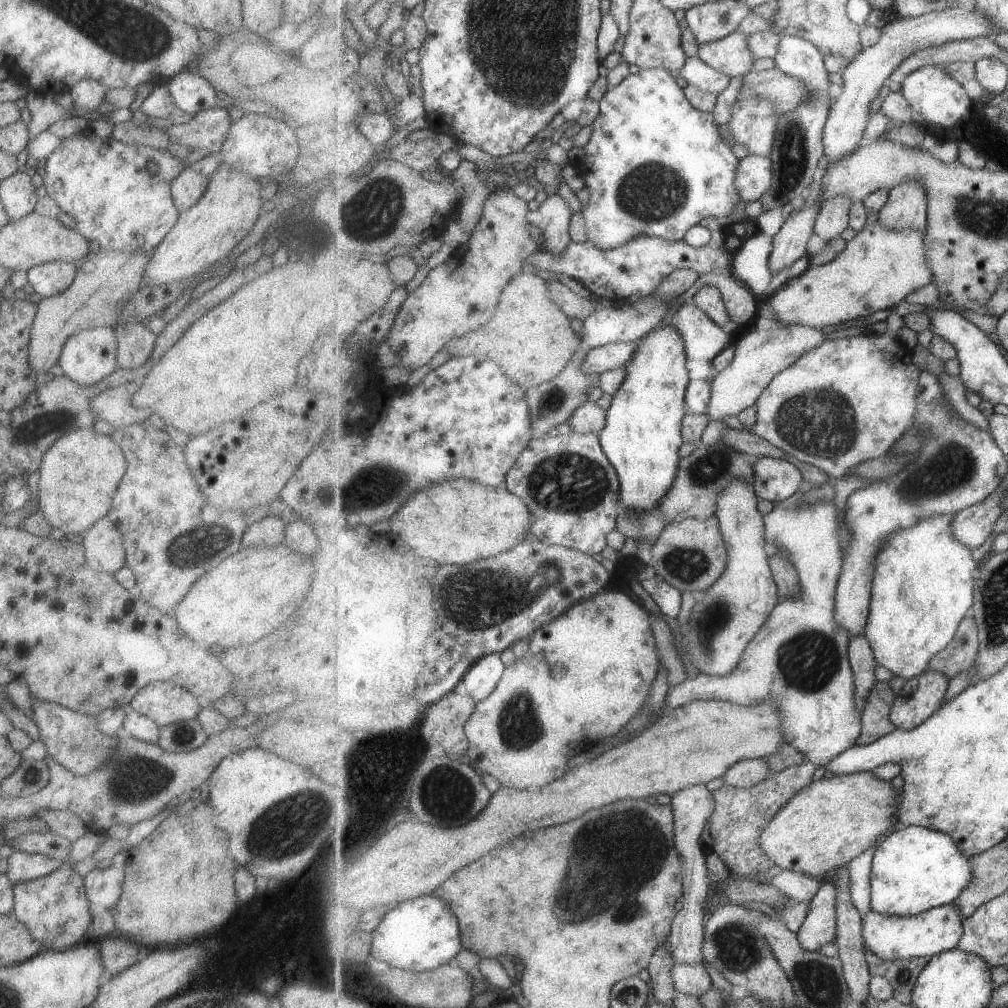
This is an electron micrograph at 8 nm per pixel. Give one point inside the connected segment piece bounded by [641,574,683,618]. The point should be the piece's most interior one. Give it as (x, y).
(668, 598)

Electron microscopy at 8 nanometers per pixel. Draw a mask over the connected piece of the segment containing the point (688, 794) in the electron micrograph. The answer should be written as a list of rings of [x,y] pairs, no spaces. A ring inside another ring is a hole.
[[[703,785],[689,786],[681,792],[671,796],[673,810],[675,810],[675,831],[677,851],[684,862],[684,897],[683,908],[678,912],[672,925],[670,942],[673,950],[675,963],[679,964],[699,964],[704,962],[703,946],[705,946],[705,924],[706,915],[703,910],[706,907],[706,898],[711,896],[709,880],[709,870],[707,869],[707,849],[702,843],[703,832],[707,826],[709,818],[715,811],[715,800],[712,792]]]

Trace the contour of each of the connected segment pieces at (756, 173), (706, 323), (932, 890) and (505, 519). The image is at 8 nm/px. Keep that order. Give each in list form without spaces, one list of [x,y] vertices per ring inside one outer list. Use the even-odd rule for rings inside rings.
[[[750,155],[739,164],[737,187],[743,203],[756,202],[768,192],[773,179],[770,156]]]
[[[686,302],[679,308],[672,325],[684,339],[691,360],[711,362],[737,339],[730,327],[716,324],[692,302]]]
[[[923,826],[901,827],[875,852],[871,876],[872,910],[889,916],[915,916],[953,903],[973,878],[969,860],[945,832]]]
[[[451,478],[415,492],[401,514],[391,516],[393,532],[401,536],[419,556],[435,560],[440,565],[463,565],[492,558],[519,546],[530,537],[533,526],[529,508],[502,485],[500,488],[465,478]]]

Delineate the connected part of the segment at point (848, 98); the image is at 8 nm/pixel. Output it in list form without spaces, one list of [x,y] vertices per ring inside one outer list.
[[[955,6],[943,11],[927,12],[914,18],[890,19],[890,22],[887,22],[881,30],[881,37],[878,38],[876,44],[864,49],[845,68],[843,85],[839,88],[832,104],[830,116],[822,135],[824,155],[828,165],[835,164],[835,162],[851,156],[853,152],[857,152],[872,116],[872,112],[869,111],[871,102],[879,96],[879,90],[887,84],[891,74],[903,63],[905,58],[909,58],[911,54],[928,46],[997,35],[991,18],[983,16],[983,12],[979,12],[977,9],[967,11]]]

